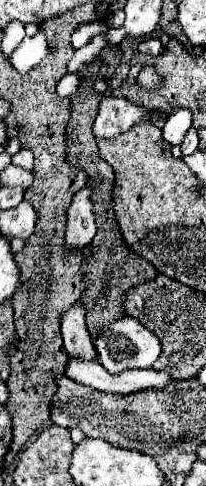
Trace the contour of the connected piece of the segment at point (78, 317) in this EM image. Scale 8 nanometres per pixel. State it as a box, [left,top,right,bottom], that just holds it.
[61,301,97,359]

